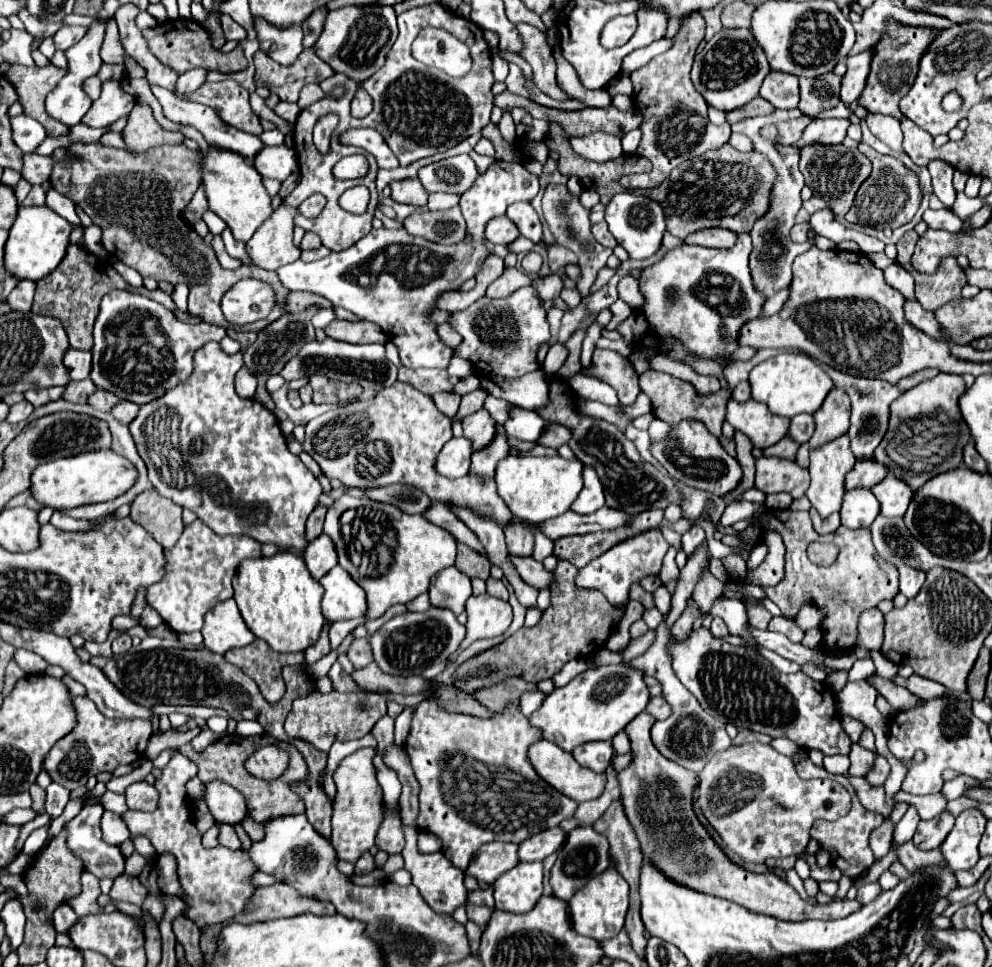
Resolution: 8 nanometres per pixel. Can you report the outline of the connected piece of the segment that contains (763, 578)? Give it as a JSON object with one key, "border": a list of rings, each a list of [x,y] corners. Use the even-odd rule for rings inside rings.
{"border":[[[767,531],[763,543],[767,545],[769,553],[755,571],[747,573],[747,581],[753,579],[753,585],[759,585],[759,587],[777,585],[783,579],[783,569],[785,569],[785,547],[783,547],[781,535]]]}

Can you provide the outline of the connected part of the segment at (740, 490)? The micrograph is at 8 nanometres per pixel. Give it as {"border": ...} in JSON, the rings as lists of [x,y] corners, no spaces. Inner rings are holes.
{"border":[[[737,431],[735,443],[737,443],[737,461],[739,461],[739,465],[741,465],[741,469],[743,469],[743,479],[741,479],[741,483],[737,485],[735,491],[731,491],[731,493],[727,493],[727,495],[723,497],[725,503],[735,503],[735,501],[739,501],[745,491],[753,489],[753,481],[755,481],[755,459],[753,459],[753,455],[751,455],[751,449],[753,449],[751,441],[749,441],[743,433]]]}

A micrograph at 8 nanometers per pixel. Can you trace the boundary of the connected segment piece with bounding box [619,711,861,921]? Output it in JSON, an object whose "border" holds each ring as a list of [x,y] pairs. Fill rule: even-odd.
{"border":[[[643,711],[637,715],[637,719],[633,719],[625,727],[631,739],[633,763],[627,769],[619,771],[625,815],[631,821],[641,841],[641,851],[647,861],[651,861],[671,879],[681,881],[681,885],[687,885],[701,893],[729,899],[733,903],[743,905],[749,911],[771,915],[783,921],[841,919],[861,907],[857,899],[837,899],[837,897],[825,905],[819,903],[811,905],[803,901],[797,895],[797,891],[777,875],[773,873],[757,875],[733,865],[721,853],[721,849],[715,845],[715,841],[709,837],[709,833],[703,829],[703,825],[699,823],[699,819],[691,809],[691,797],[697,783],[697,775],[669,761],[657,751],[657,747],[649,737],[649,729],[653,723],[655,719]]]}

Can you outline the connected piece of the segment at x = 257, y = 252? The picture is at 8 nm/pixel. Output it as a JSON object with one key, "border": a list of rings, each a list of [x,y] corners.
{"border":[[[281,205],[245,243],[251,261],[263,269],[279,269],[297,261],[301,251],[293,245],[295,209]]]}

